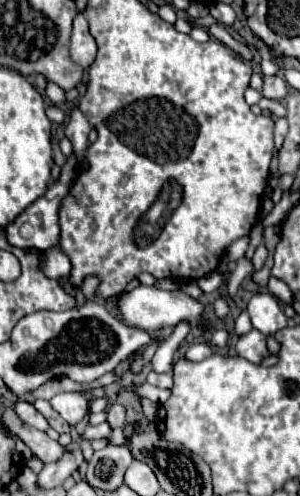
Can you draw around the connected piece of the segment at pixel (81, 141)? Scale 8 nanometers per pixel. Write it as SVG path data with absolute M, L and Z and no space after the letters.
M74 109L68 123L66 123L66 137L72 141L74 155L78 157L78 165L86 163L86 149L88 149L88 133L90 133L90 123L82 115L80 109Z

